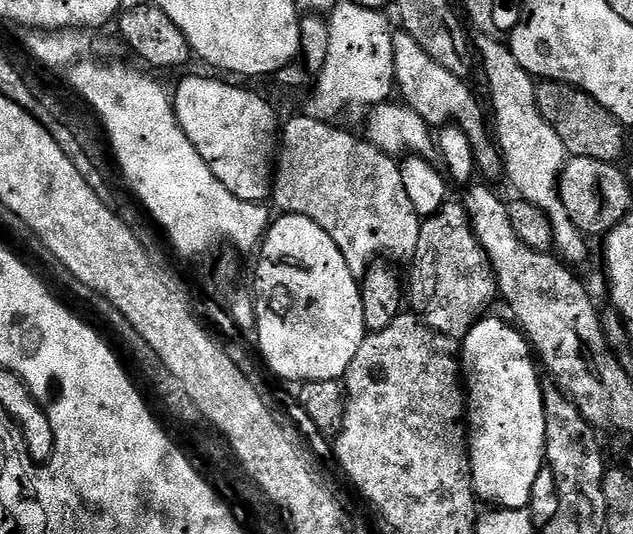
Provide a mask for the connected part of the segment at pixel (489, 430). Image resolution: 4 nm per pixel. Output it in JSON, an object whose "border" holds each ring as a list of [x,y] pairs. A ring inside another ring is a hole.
{"border":[[[488,318],[477,319],[462,339],[472,487],[488,505],[522,509],[530,501],[534,480],[546,467],[548,422],[544,388],[537,360],[524,332],[515,326],[507,327],[500,319]]]}

